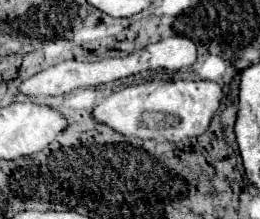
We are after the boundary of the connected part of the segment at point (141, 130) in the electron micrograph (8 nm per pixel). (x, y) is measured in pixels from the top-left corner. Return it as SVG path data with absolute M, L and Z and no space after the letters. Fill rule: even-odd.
M154 79L154 81L140 83L140 85L130 85L126 89L120 89L116 93L108 95L94 109L94 119L114 127L122 135L178 143L186 137L202 135L208 129L214 113L220 109L220 103L222 103L222 87L214 81L160 81L160 79Z

